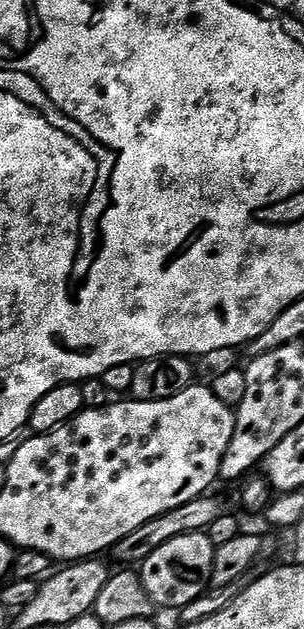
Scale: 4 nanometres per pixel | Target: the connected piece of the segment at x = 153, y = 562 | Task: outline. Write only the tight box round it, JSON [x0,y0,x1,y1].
[139,532,215,610]

